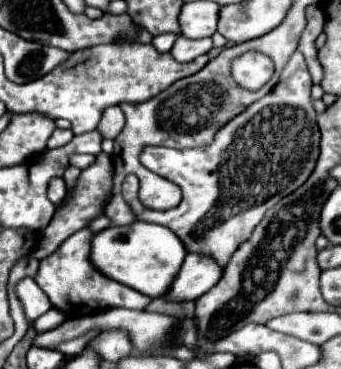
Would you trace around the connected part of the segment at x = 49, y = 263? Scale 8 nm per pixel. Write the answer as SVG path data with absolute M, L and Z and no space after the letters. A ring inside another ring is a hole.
M83 228L75 232L55 254L43 258L39 262L39 270L33 276L33 280L39 284L39 288L49 296L53 308L61 310L67 318L81 318L91 316L109 308L129 308L129 310L145 310L151 302L149 296L131 290L129 286L123 286L115 280L105 278L101 272L97 272L89 262L89 240L93 232L89 228Z

